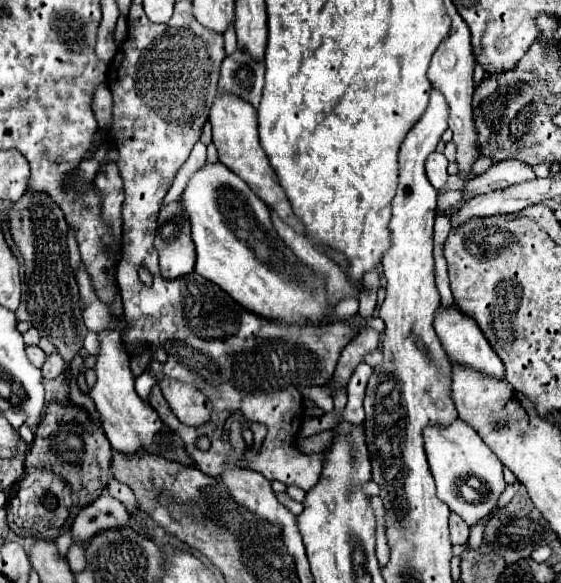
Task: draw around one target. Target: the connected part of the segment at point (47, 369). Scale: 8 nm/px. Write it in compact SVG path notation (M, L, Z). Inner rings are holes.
M59 353L49 355L49 357L47 357L47 361L45 361L45 365L41 367L41 371L43 371L43 377L45 377L45 379L57 379L57 377L63 373L63 369L65 369L65 361L61 359L61 355L59 355Z

